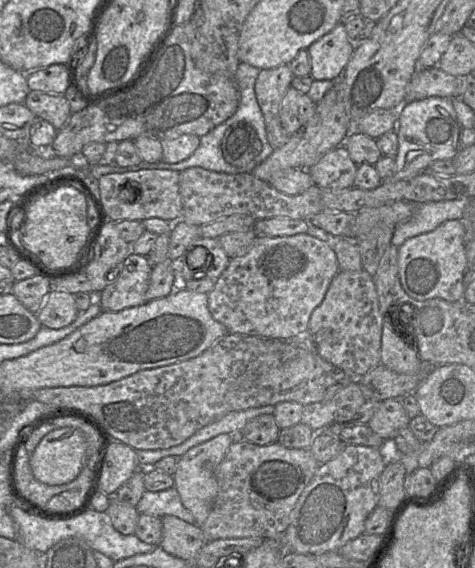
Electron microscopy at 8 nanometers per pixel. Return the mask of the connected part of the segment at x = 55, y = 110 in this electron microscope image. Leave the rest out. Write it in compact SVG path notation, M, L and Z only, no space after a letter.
M31 90L27 94L24 104L37 118L49 122L57 131L67 123L72 114L64 94Z

